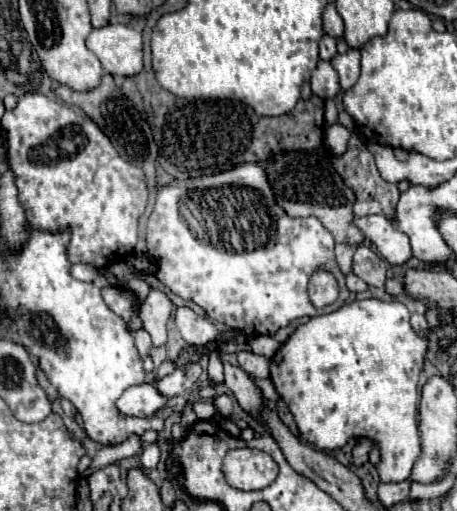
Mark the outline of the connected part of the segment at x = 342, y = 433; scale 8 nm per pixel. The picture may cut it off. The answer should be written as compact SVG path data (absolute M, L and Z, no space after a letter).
M368 299L368 301L354 301L348 305L342 305L338 311L330 313L330 315L318 315L312 317L308 323L298 325L298 329L290 335L290 339L280 347L282 353L282 361L272 361L272 367L278 369L276 375L270 375L278 395L284 399L284 403L288 405L290 413L294 415L296 427L300 431L300 437L304 441L308 441L310 445L324 449L324 451L332 451L338 447L344 447L348 443L348 439L352 437L370 437L378 447L380 447L380 463L378 463L378 473L380 479L384 483L396 483L396 481L404 481L410 475L410 469L414 465L414 461L418 459L420 453L420 439L418 439L418 431L416 431L416 409L418 409L418 375L422 371L422 363L424 363L424 355L426 355L428 343L422 335L416 335L412 325L410 325L410 313L406 309L404 303L400 301L380 301L380 299Z

